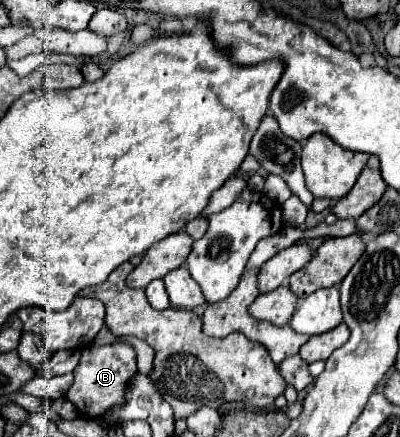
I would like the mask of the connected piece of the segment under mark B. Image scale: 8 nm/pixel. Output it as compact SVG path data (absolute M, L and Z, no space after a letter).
M114 343L104 347L86 347L82 351L82 359L74 371L74 383L66 393L66 399L74 403L78 415L86 419L100 419L104 417L114 405L122 405L124 393L132 377L138 373L136 369L136 351L130 343Z

